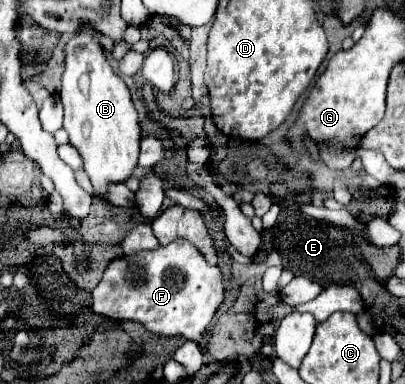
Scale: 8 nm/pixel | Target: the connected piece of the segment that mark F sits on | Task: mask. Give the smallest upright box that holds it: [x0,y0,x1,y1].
[92,239,224,345]

